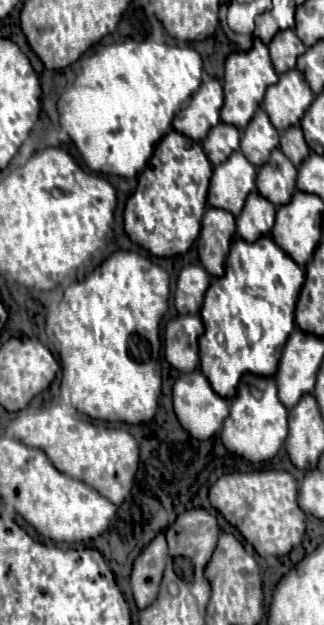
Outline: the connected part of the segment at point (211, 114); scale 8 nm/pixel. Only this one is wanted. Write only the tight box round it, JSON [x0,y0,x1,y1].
[172,78,222,142]

